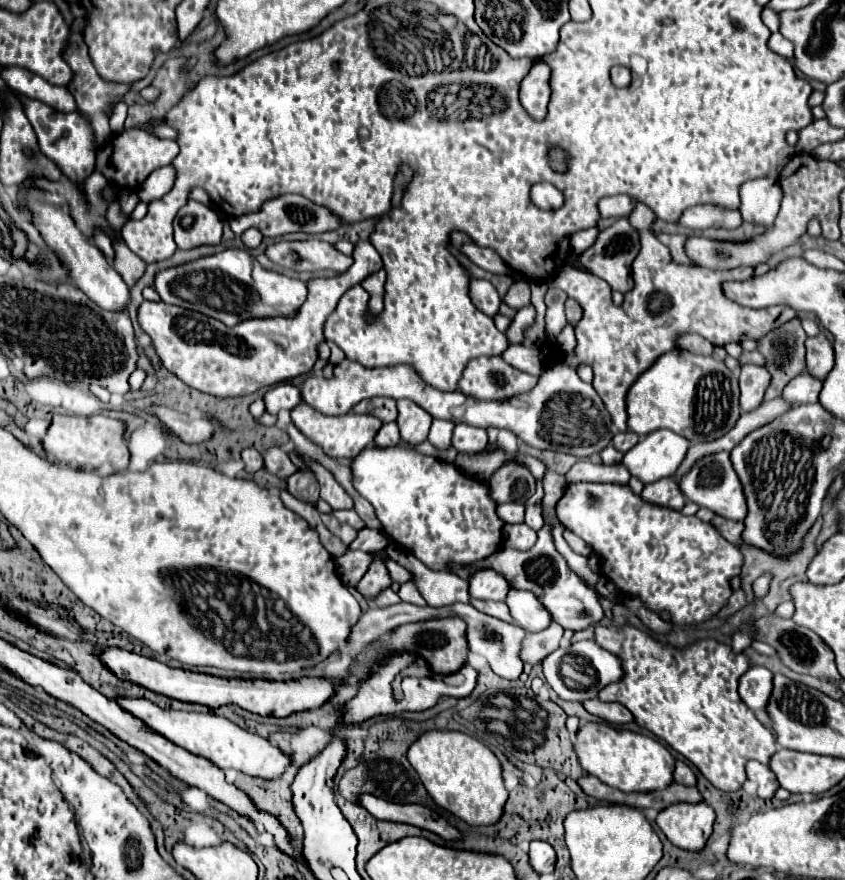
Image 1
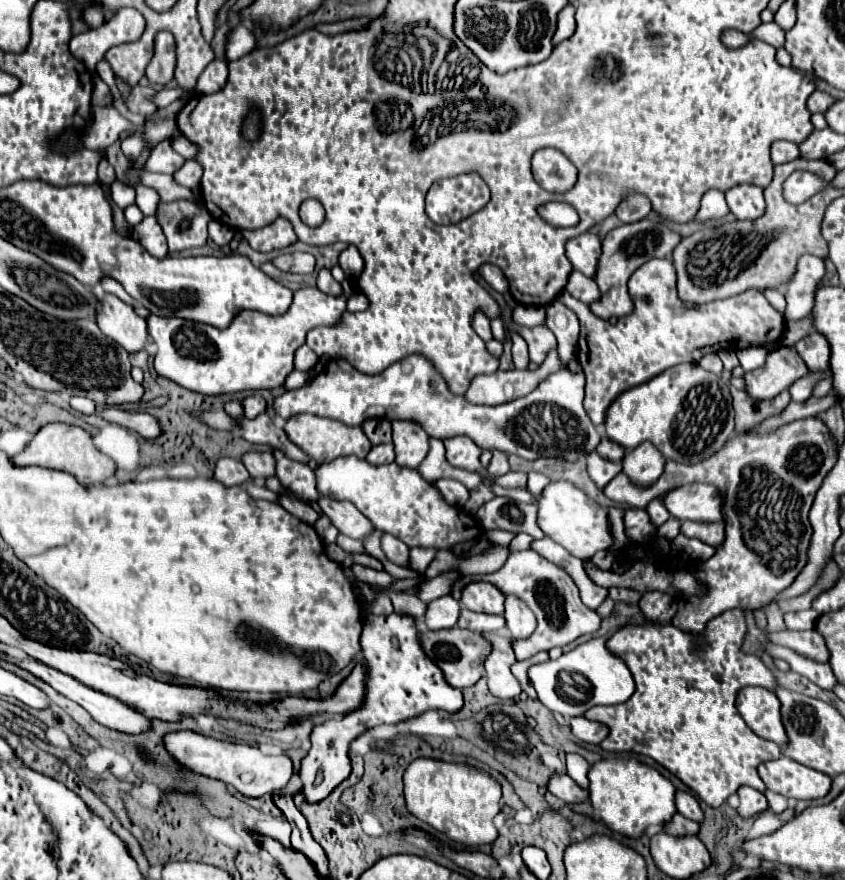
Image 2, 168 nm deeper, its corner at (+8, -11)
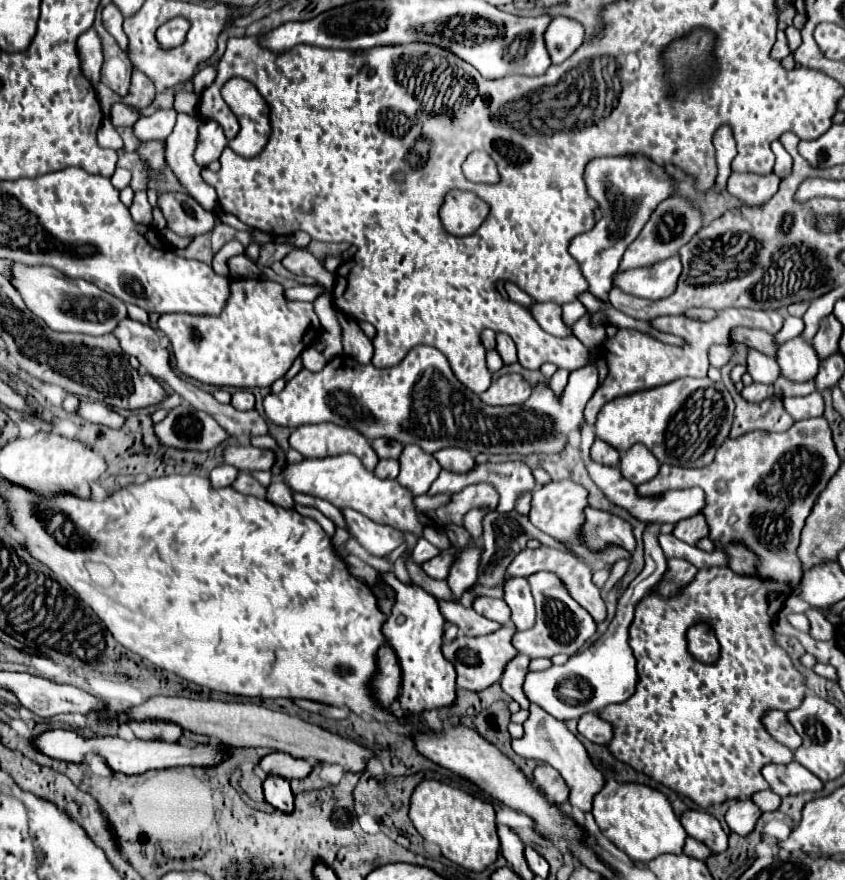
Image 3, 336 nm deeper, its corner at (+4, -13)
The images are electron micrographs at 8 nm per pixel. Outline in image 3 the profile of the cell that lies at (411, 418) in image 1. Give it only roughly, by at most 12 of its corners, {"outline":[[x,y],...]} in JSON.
{"outline":[[407,444],[397,482],[415,496],[427,494],[441,472],[433,454]]}

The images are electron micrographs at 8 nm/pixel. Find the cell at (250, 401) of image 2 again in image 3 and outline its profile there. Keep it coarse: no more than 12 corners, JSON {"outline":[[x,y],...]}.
{"outline":[[249,390],[233,394],[231,404],[237,410],[253,410],[255,396]]}

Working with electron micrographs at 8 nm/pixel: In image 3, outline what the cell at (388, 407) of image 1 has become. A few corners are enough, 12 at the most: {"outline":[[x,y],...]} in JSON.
{"outline":[[375,438],[379,458],[399,458],[403,444]]}

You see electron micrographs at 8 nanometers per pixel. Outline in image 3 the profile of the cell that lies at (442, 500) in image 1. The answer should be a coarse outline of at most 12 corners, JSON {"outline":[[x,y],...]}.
{"outline":[[353,454],[289,464],[283,482],[423,536],[413,494]]}

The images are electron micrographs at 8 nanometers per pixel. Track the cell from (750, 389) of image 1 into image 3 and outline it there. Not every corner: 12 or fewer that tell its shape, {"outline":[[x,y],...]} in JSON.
{"outline":[[801,336],[779,346],[781,376],[809,382],[819,370],[813,346]]}

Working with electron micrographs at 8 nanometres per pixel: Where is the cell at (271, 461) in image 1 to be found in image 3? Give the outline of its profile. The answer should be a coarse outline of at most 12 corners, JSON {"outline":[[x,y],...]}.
{"outline":[[229,446],[223,462],[247,472],[271,470],[275,454]]}

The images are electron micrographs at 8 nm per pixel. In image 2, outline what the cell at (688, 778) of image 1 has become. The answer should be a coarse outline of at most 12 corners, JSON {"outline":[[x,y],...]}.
{"outline":[[687,792],[675,794],[679,814],[703,822],[699,802]]}

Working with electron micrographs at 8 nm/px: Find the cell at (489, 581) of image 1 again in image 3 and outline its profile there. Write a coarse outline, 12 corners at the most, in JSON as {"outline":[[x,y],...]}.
{"outline":[[475,598],[473,608],[481,616],[505,622],[511,614],[505,600]]}

